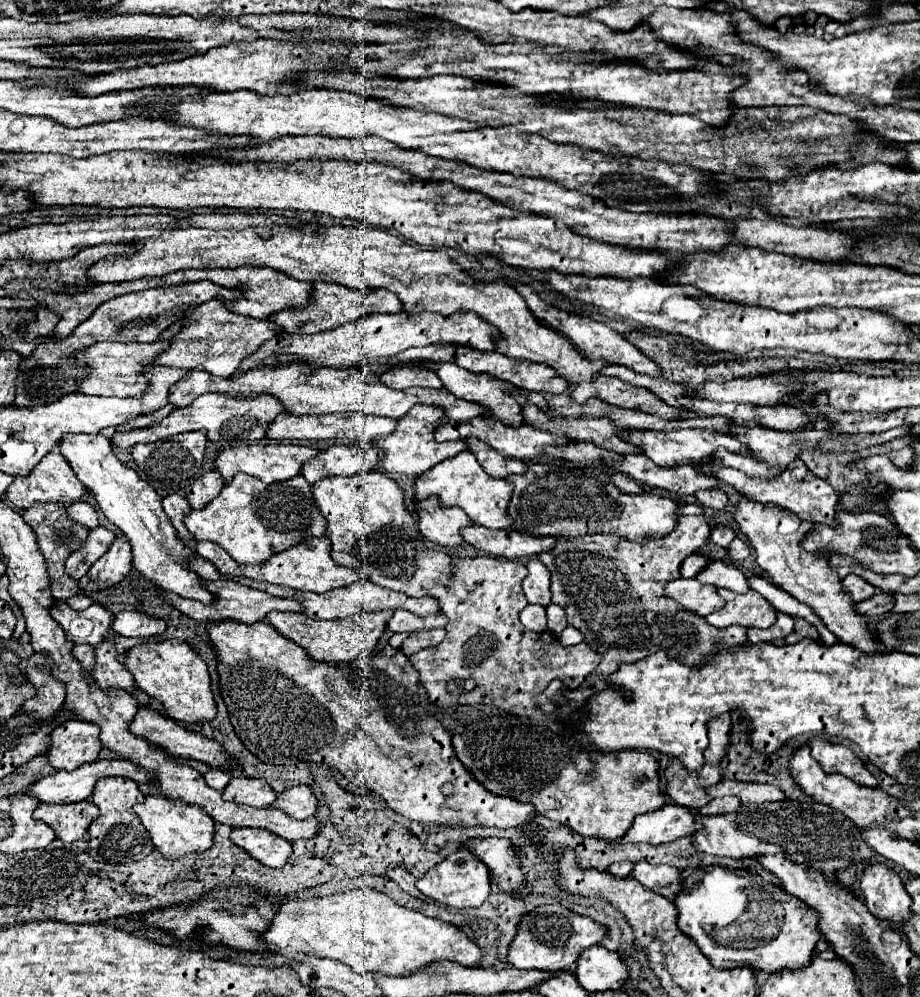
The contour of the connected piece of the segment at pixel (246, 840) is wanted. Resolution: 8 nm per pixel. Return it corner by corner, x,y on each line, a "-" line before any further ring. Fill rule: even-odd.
233,829
231,841
267,867
283,867
291,857
291,843
265,829

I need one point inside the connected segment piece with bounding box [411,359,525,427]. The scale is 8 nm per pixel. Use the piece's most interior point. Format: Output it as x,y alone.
492,393

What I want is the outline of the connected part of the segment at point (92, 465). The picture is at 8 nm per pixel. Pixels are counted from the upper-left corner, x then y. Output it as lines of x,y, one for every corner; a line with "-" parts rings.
63,435
59,449
73,467
77,479
95,495
97,505
101,507
105,517
115,523
129,539
133,567
161,589
173,591
179,597
211,603
213,595
209,595
209,591
201,587
201,577
185,569
185,563
187,559
191,559
193,549
181,543
181,539
175,535
175,529
161,507
161,497
153,487
141,481
133,469
121,465
121,461
111,453
111,441
103,435

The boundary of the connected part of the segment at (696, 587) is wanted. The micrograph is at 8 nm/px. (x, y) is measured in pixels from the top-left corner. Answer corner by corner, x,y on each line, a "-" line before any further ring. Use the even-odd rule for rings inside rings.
675,579
667,583
665,593
677,603
681,603
685,609
701,617
707,617
709,613
719,611
725,605
725,601
717,595
717,589
713,585
699,583
697,579

